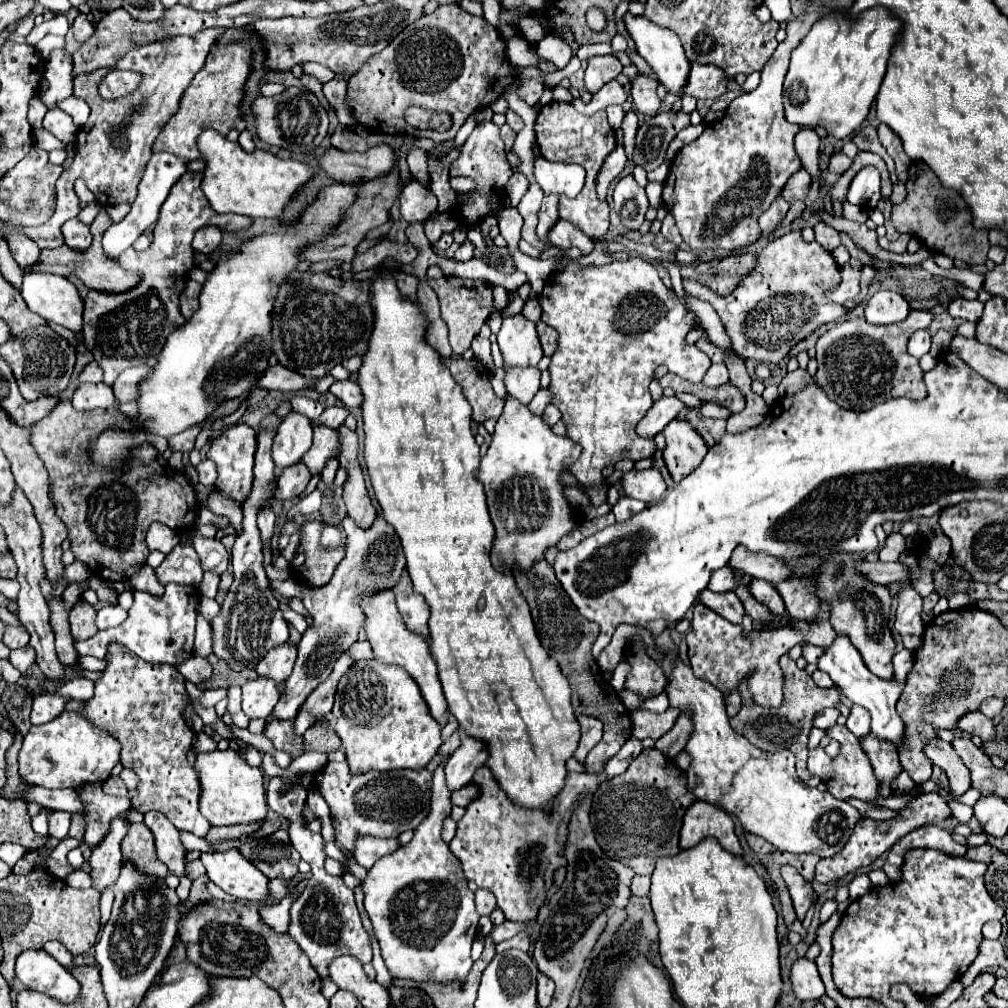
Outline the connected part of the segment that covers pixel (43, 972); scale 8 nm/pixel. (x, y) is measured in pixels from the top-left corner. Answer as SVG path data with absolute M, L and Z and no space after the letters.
M43 949L23 951L17 957L15 973L27 989L45 993L59 1003L77 1003L81 995L79 981Z

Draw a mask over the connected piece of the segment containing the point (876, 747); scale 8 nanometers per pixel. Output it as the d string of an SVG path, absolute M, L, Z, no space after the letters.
M867 735L865 739L861 739L861 747L867 753L867 757L871 759L875 777L881 783L891 785L893 779L903 771L903 767L899 765L899 755L895 751L895 747L887 741L879 741L873 735Z

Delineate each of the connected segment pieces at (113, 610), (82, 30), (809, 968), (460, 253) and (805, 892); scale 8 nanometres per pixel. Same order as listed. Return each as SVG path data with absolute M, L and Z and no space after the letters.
M107 603L107 605L103 605L103 607L99 609L99 613L97 613L97 627L99 627L99 629L117 627L117 625L121 625L121 623L125 621L125 615L127 615L125 609L121 609L119 605Z
M79 13L77 15L77 19L73 21L73 33L75 33L75 39L77 41L81 41L81 43L85 43L85 39L89 39L89 35L93 35L93 31L95 31L95 27L87 21L87 15L85 13Z
M801 957L793 963L791 985L793 985L793 993L801 1001L805 1001L805 999L817 1001L821 995L825 995L825 987L817 973L817 965L813 961L809 961L807 957Z
M465 241L457 251L455 251L455 255L453 255L453 259L455 261L469 261L469 259L473 259L474 257L474 245L471 241Z
M789 865L781 867L781 875L783 875L783 879L785 879L785 883L787 883L787 889L789 889L789 893L791 893L791 899L793 899L793 905L795 905L795 913L797 913L799 921L803 921L803 919L805 919L805 913L807 913L809 907L813 905L813 893L815 893L815 891L813 891L811 883L807 883L807 881L797 873L795 867L789 867Z

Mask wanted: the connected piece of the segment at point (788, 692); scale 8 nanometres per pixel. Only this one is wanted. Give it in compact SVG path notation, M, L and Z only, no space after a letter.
M783 655L779 659L779 665L783 669L783 677L785 677L785 701L779 709L763 709L759 705L753 703L745 683L739 685L741 689L741 697L743 697L743 707L741 711L731 719L731 727L741 733L745 739L749 739L755 747L759 749L773 749L773 747L789 747L795 757L797 757L797 775L803 783L807 783L809 787L817 787L821 783L821 779L811 777L807 773L807 739L809 739L809 731L813 729L813 719L817 713L821 713L825 707L835 707L841 701L841 691L837 691L837 685L831 689L823 689L819 685L813 683L813 679L801 671L797 667L797 663L793 659L789 659L789 655Z

